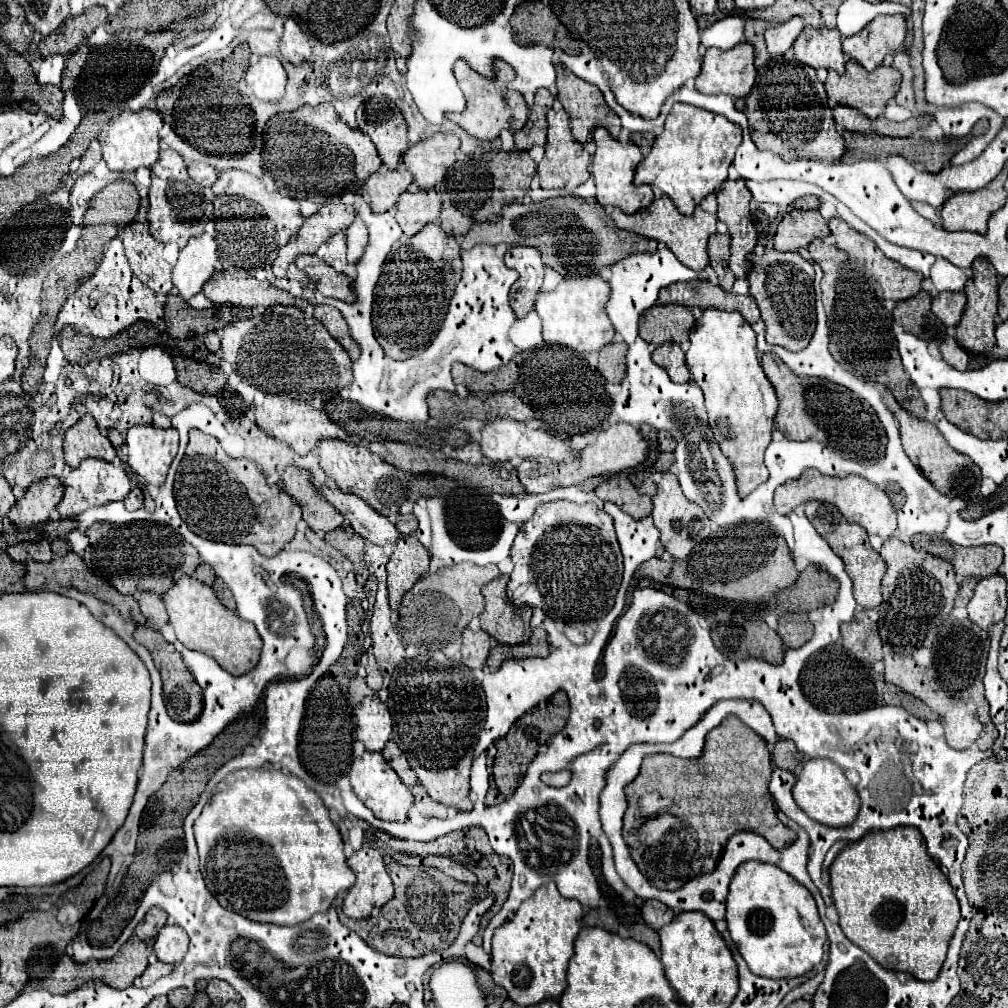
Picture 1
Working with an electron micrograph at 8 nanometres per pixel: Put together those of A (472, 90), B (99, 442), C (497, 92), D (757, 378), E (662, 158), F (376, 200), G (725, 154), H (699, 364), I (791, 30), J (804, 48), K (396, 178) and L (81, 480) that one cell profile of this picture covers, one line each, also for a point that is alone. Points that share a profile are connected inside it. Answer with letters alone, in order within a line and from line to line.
A C
B
D H
E G
F K
I
J
L

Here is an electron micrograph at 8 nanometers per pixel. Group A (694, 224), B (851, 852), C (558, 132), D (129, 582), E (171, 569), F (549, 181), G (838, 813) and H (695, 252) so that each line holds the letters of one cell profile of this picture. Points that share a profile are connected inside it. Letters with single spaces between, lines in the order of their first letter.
A H
B
C F
D E
G

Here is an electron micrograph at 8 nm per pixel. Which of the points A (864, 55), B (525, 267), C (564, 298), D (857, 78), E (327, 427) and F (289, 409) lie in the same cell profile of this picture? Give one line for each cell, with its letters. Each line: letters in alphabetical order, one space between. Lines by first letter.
A
B
C
D
E F

